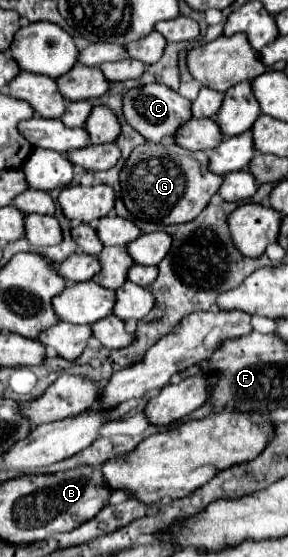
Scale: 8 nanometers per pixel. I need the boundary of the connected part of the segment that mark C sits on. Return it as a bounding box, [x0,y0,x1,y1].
[123,83,191,143]

